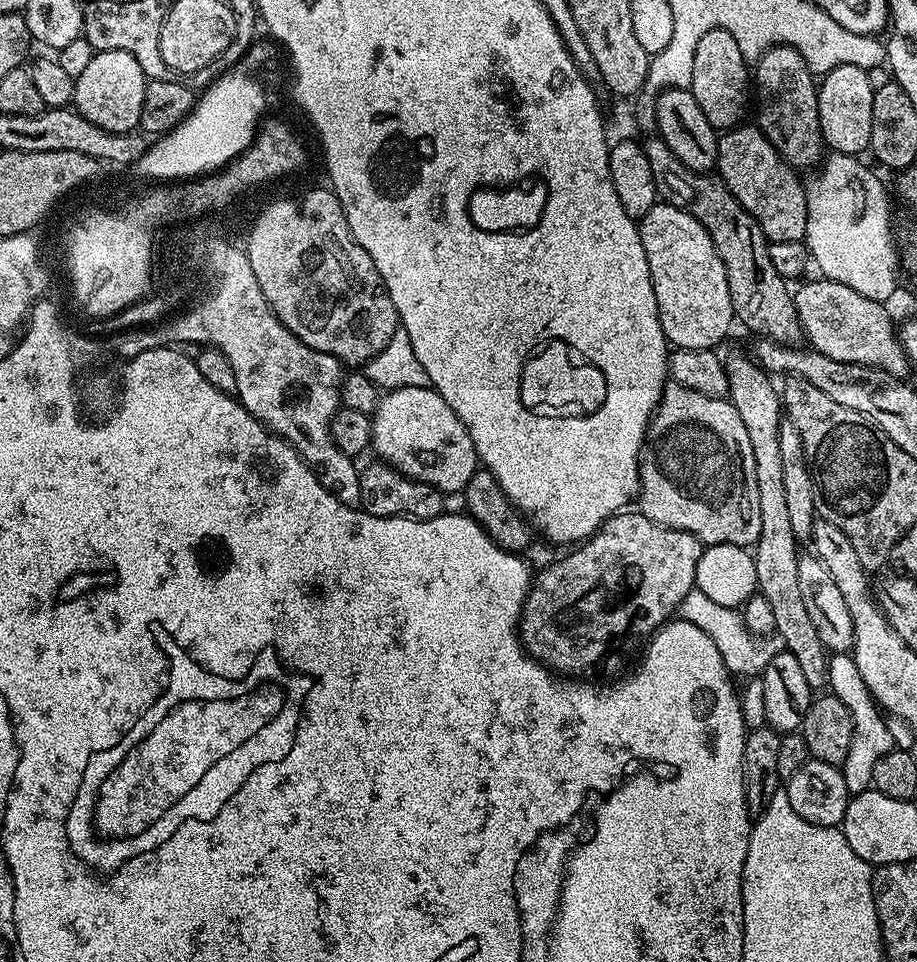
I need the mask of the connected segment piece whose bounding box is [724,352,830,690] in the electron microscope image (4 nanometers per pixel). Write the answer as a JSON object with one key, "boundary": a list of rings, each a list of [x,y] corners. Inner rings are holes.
{"boundary":[[[736,352],[724,360],[724,369],[728,375],[728,395],[734,410],[742,417],[746,426],[746,435],[750,438],[750,450],[754,453],[754,475],[758,478],[758,510],[762,510],[762,534],[758,534],[754,545],[754,570],[759,595],[770,602],[774,613],[775,635],[780,636],[779,643],[802,666],[806,682],[813,690],[820,690],[828,683],[829,653],[822,638],[818,638],[818,629],[810,622],[810,614],[802,599],[802,590],[798,586],[798,562],[801,549],[796,549],[798,538],[790,526],[790,517],[786,506],[786,489],[782,479],[782,457],[778,430],[782,419],[782,396],[772,385],[773,377],[765,372],[762,365],[756,363],[751,355],[743,356]]]}

